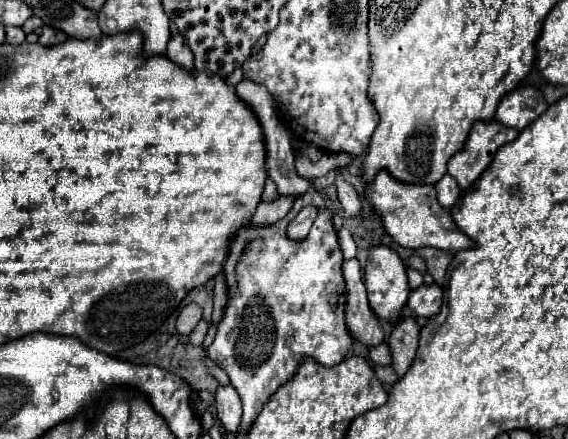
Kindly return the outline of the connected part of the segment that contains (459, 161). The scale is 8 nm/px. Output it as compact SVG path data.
M477 121L471 127L463 149L449 159L447 173L455 177L463 191L469 189L493 161L497 149L505 143L511 143L517 133L519 131L509 129L499 121Z

